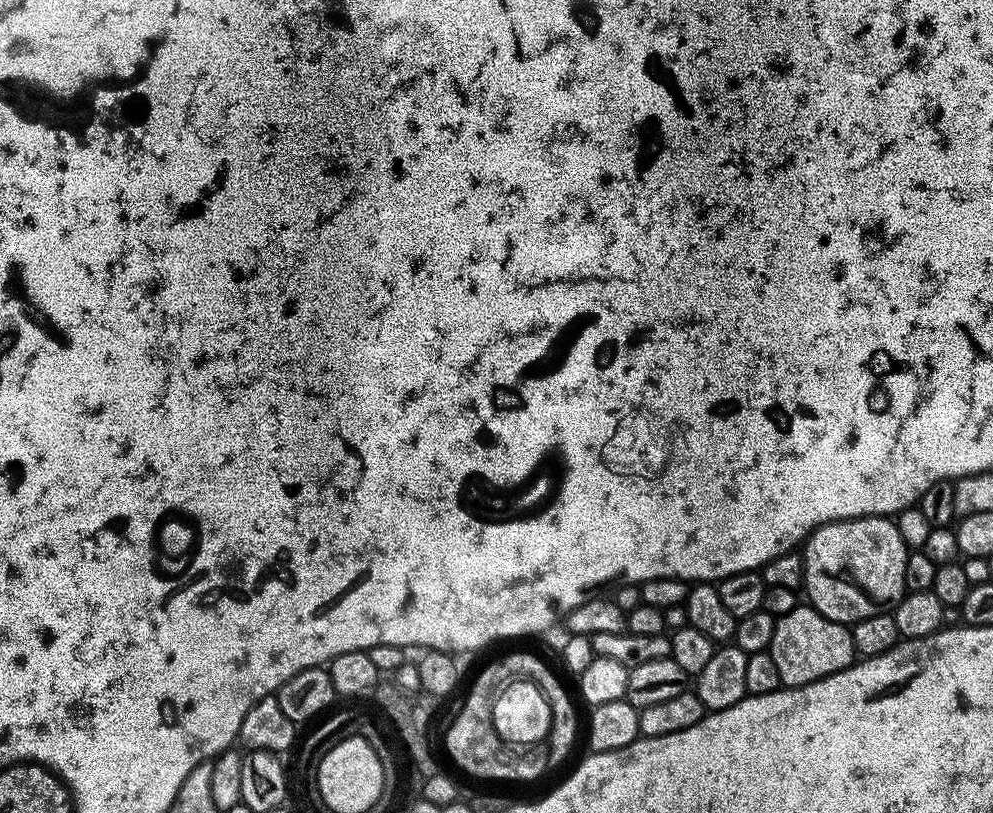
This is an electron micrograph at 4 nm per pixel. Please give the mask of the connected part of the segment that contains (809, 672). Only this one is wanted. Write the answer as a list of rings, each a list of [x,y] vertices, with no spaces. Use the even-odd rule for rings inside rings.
[[[804,602],[797,603],[790,614],[779,617],[770,651],[778,665],[780,683],[785,688],[797,688],[815,680],[824,680],[830,674],[846,670],[858,660],[851,627],[826,618],[817,608]]]

